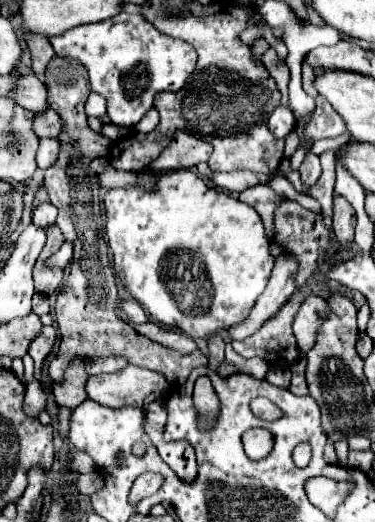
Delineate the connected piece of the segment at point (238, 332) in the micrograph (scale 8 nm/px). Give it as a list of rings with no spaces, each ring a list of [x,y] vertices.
[[[280,254],[276,258],[266,292],[256,300],[250,316],[242,324],[236,324],[234,328],[228,330],[232,340],[246,340],[254,332],[258,332],[262,328],[262,324],[266,320],[270,320],[286,304],[286,300],[296,290],[294,268],[296,268],[296,264],[294,264],[294,260],[290,260],[290,256]]]

